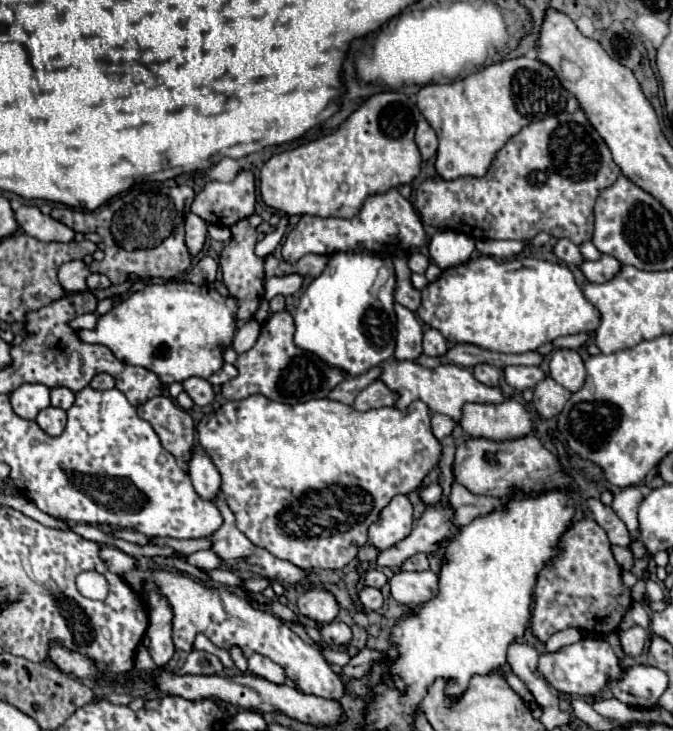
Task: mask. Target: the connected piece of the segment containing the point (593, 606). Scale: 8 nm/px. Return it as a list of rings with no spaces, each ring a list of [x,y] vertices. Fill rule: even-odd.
[[[578,520],[564,536],[564,552],[554,558],[540,574],[534,588],[536,606],[532,612],[532,634],[546,644],[548,638],[566,628],[608,636],[618,630],[632,604],[632,590],[622,582],[622,568],[614,560],[612,544],[594,520]]]

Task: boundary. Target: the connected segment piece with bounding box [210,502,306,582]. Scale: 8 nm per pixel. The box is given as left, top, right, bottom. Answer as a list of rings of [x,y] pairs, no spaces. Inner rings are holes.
[[[220,506],[220,512],[224,516],[224,524],[218,532],[214,532],[214,536],[210,536],[210,540],[214,542],[212,550],[226,562],[228,568],[234,568],[234,570],[248,570],[248,572],[254,572],[254,574],[260,574],[260,576],[266,576],[266,578],[272,578],[272,580],[284,580],[284,582],[300,582],[306,572],[286,560],[278,560],[276,556],[270,556],[270,552],[266,552],[264,548],[256,548],[238,528],[236,528],[236,518],[234,518],[234,512],[226,506]]]

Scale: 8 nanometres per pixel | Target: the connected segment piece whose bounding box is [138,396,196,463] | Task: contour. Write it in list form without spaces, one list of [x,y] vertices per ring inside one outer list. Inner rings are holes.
[[[156,396],[138,406],[138,416],[152,424],[162,446],[178,460],[188,463],[194,438],[194,422],[168,396]]]

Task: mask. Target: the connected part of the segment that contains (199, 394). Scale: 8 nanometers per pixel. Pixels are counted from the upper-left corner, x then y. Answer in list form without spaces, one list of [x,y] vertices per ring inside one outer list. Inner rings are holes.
[[[188,378],[182,382],[182,386],[184,386],[184,392],[194,400],[196,406],[206,406],[214,400],[212,386],[204,378]]]

